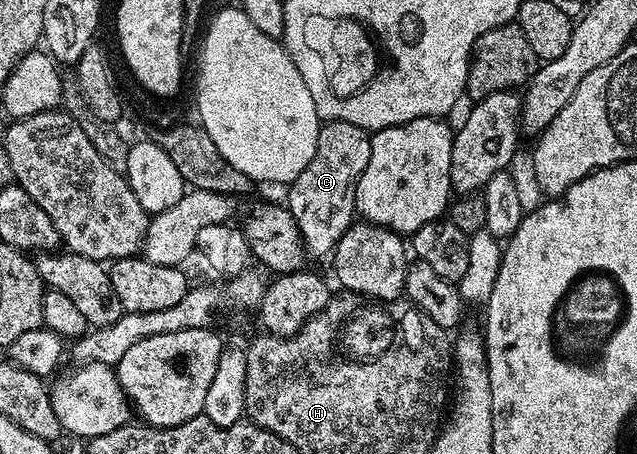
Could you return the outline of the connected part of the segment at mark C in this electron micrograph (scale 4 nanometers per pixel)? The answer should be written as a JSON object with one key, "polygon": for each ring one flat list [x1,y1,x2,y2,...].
{"polygon":[[327,121,318,133,318,145,314,149,314,157,310,157,310,165,298,173,298,177,287,188,288,200,286,206,298,225,300,235,304,239,304,249,309,256,331,256,336,249,336,243,346,233,354,222,356,215,356,186,358,177,362,177,362,169,370,162,372,135,358,129,358,125,350,125,350,121]]}

